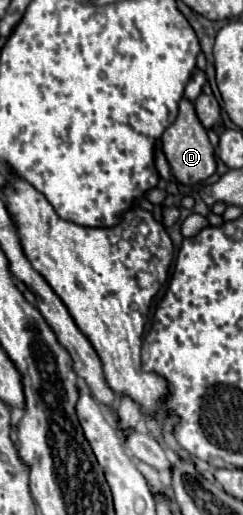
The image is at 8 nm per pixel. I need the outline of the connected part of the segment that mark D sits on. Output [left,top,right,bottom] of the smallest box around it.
[161,98,215,184]

